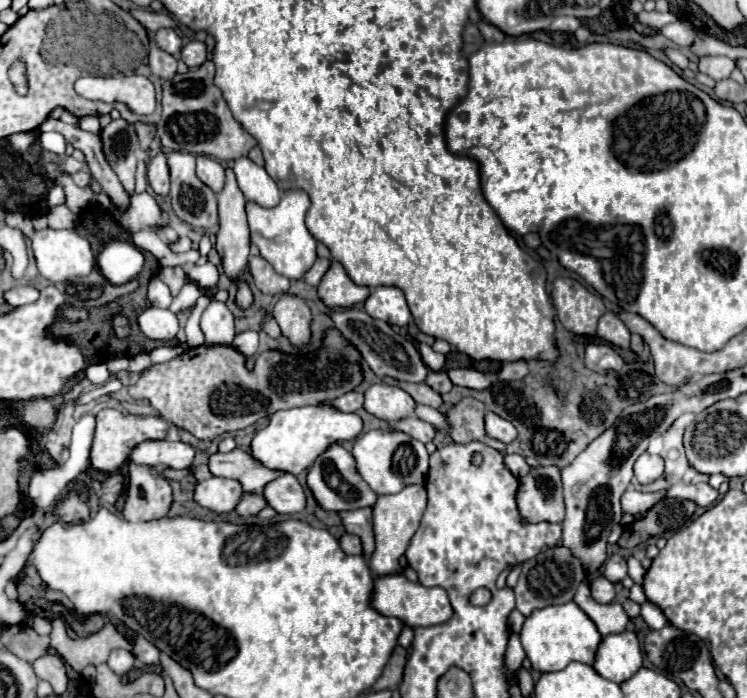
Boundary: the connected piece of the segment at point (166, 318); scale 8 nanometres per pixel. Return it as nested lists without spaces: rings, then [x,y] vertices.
[[[150,306],[138,316],[138,324],[152,340],[172,340],[178,334],[178,318],[170,310]]]

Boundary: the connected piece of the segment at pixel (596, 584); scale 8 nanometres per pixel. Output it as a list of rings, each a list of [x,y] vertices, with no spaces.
[[[604,576],[592,580],[592,598],[600,604],[610,604],[614,600],[614,584],[608,582]]]

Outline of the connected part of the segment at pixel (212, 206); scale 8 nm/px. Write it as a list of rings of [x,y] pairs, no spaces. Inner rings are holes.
[[[168,152],[172,176],[170,200],[176,216],[194,228],[210,228],[218,222],[216,194],[196,176],[196,158],[190,152]]]

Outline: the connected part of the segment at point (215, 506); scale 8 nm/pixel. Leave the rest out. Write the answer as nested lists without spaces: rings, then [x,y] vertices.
[[[212,476],[210,480],[200,482],[194,490],[196,502],[200,506],[216,512],[216,514],[232,512],[238,506],[242,494],[244,494],[244,490],[242,490],[238,480],[216,478],[216,476]]]

